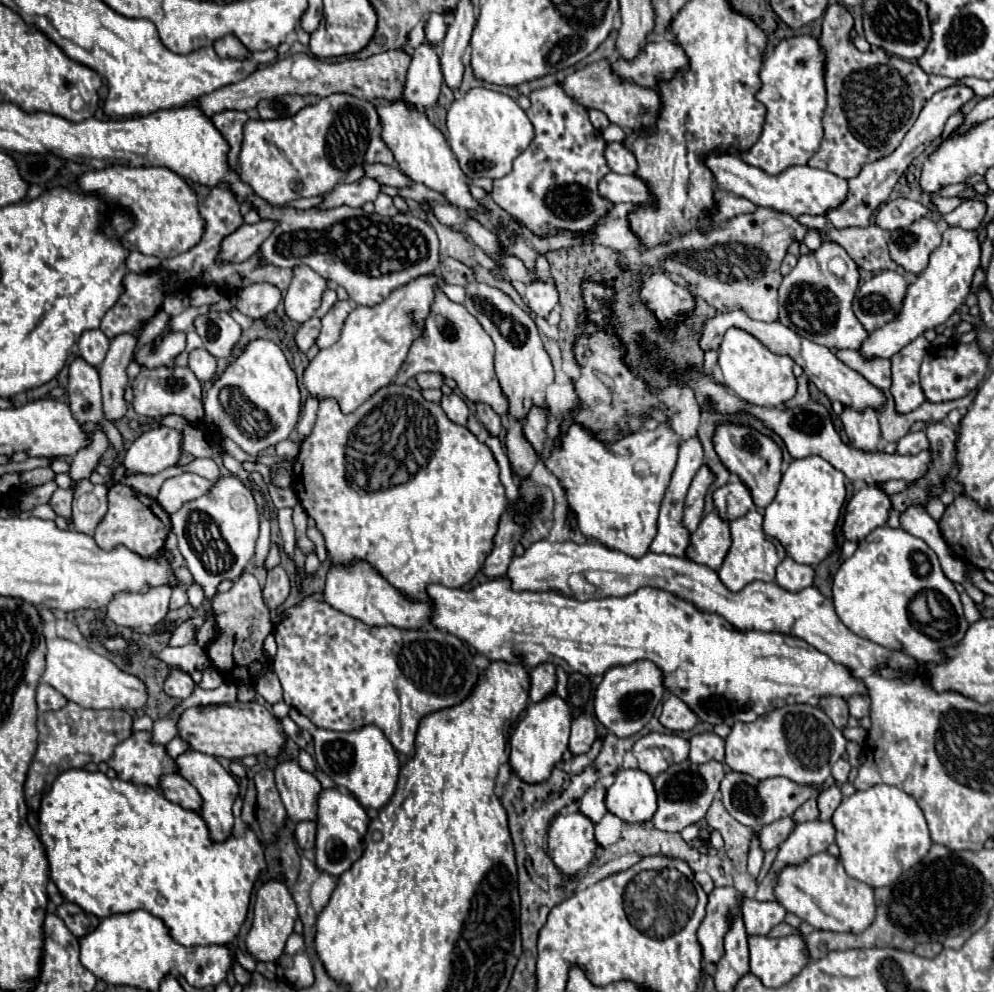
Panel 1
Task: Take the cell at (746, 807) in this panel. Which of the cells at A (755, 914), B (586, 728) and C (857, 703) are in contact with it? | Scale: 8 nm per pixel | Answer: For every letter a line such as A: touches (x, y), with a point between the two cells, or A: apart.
A: apart
B: apart
C: apart

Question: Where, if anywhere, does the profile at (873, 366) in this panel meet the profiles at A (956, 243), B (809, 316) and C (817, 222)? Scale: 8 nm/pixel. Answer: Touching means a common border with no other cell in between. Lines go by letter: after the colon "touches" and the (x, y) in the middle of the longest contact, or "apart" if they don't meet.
A: touches (872, 356)
B: touches (849, 349)
C: apart

